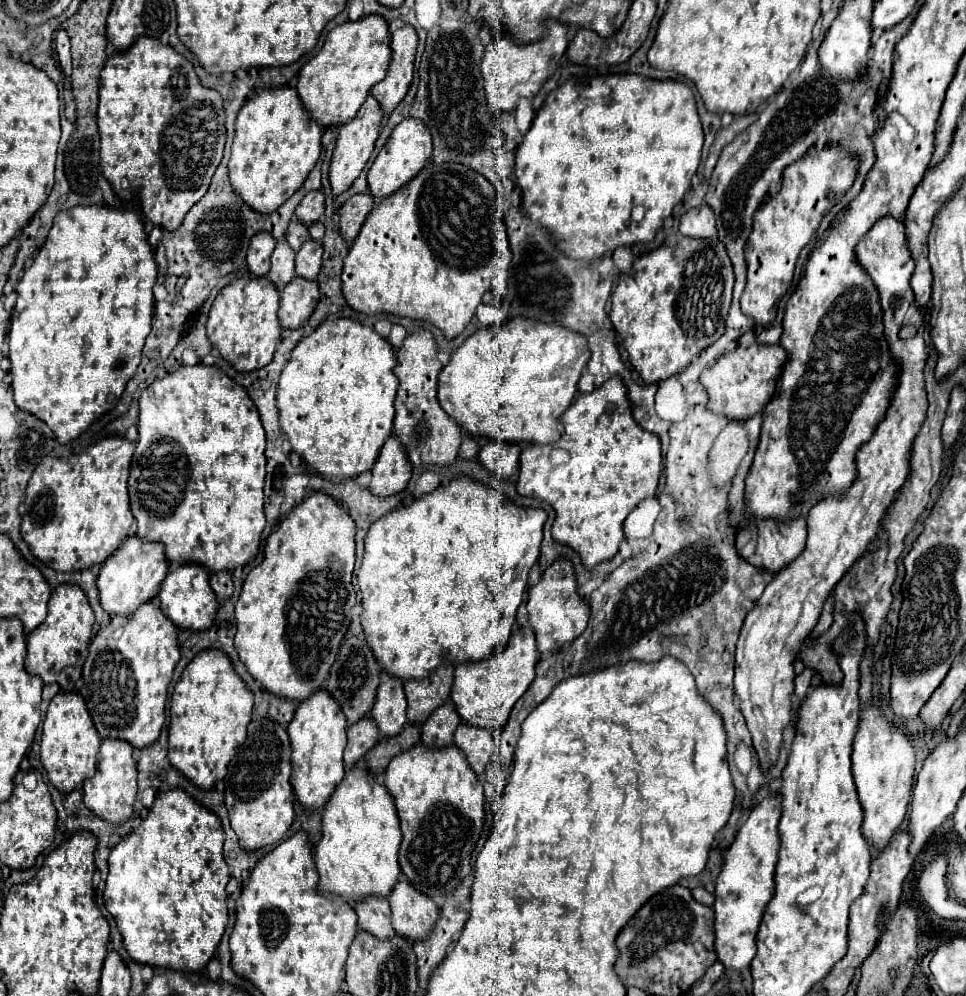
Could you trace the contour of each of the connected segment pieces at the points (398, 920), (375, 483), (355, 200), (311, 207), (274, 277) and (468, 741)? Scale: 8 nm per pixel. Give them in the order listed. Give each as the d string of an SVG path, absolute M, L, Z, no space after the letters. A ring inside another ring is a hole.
M405 877L393 887L389 895L393 929L417 943L417 939L427 939L439 919L439 907L427 895L419 893Z
M391 435L383 445L381 455L377 457L377 463L373 465L371 493L383 497L395 495L407 487L411 473L413 473L413 465L407 459L405 449L401 447L399 439Z
M361 193L361 195L353 195L339 211L339 231L343 235L343 239L347 243L353 243L353 239L359 235L363 221L367 219L367 215L371 213L371 209L375 207L375 201L369 193Z
M311 191L311 193L307 193L301 199L295 215L297 215L297 219L301 223L313 225L313 223L317 223L321 219L323 211L325 211L325 197L323 197L323 193L321 191Z
M285 239L277 241L271 257L271 271L267 277L277 287L277 291L283 291L283 287L295 277L295 251L287 245Z
M459 725L455 731L455 747L461 749L477 775L483 775L493 747L493 735L487 729Z

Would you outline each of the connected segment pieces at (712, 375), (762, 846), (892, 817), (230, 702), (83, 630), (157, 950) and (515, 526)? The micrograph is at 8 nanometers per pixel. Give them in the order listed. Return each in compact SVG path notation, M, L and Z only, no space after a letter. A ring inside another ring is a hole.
M753 343L751 347L737 347L735 351L721 355L715 365L705 367L701 373L701 383L709 393L709 409L723 413L729 419L745 421L753 417L771 401L785 361L787 351L781 345L761 343Z
M781 795L767 797L753 807L747 821L739 829L735 841L725 853L725 865L715 887L715 951L719 961L733 971L751 965L757 947L755 935L763 911L775 893L775 865L779 853L779 815Z
M871 703L867 709L861 711L859 731L853 743L853 757L857 757L853 763L853 777L865 811L863 837L875 851L881 851L905 819L913 787L915 749L909 735L895 723L887 721L881 715L879 707Z
M201 651L183 671L171 695L171 723L169 723L169 761L183 777L195 783L199 789L211 789L219 779L227 775L229 761L233 759L239 743L245 739L247 725L251 721L253 693L245 687L241 677L233 671L229 657L221 651Z
M61 585L53 591L49 599L47 619L27 637L27 657L25 669L31 675L39 675L43 683L57 683L63 691L73 691L77 679L81 677L83 663L87 659L87 647L93 637L95 617L85 599L85 593L75 585Z
M173 789L157 795L147 819L141 821L137 831L113 847L103 897L107 911L121 931L123 945L135 963L175 971L205 971L207 963L217 953L217 945L229 921L225 885L231 875L223 859L223 841L225 833L219 819L209 809L195 803L185 791Z
M455 479L447 487L439 487L433 493L427 493L427 495L415 499L411 505L399 507L399 509L387 513L383 519L375 521L369 527L367 537L365 537L365 557L363 557L363 565L359 571L359 589L361 589L361 607L363 607L361 625L365 631L367 645L371 647L381 671L385 671L397 679L411 681L411 679L427 677L431 671L435 671L445 661L449 661L449 663L471 661L473 663L473 661L483 661L485 657L489 657L493 653L499 653L511 637L517 607L523 601L523 593L527 587L529 569L539 559L539 547L541 547L541 539L543 539L543 523L545 521L547 521L547 513L543 509L525 509L525 507L511 505L511 501L505 495L501 495L499 491L485 487L471 479ZM455 651L461 651L467 657L455 657Z

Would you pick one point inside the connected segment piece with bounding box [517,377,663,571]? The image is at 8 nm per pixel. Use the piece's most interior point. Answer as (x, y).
(604, 465)

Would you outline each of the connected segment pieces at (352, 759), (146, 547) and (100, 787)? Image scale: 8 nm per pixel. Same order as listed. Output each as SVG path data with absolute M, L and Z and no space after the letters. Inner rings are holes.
M363 717L359 723L347 729L347 747L345 747L345 769L349 771L355 763L379 743L379 729L371 717Z
M127 537L123 545L103 563L97 587L99 587L99 603L103 609L113 615L131 615L139 605L151 601L159 593L159 585L165 579L169 563L163 555L161 543L147 543L139 537Z
M105 739L97 755L97 773L95 777L83 783L83 803L89 811L107 819L115 825L125 823L133 813L133 803L137 797L137 767L133 761L133 749L129 743L119 739Z

